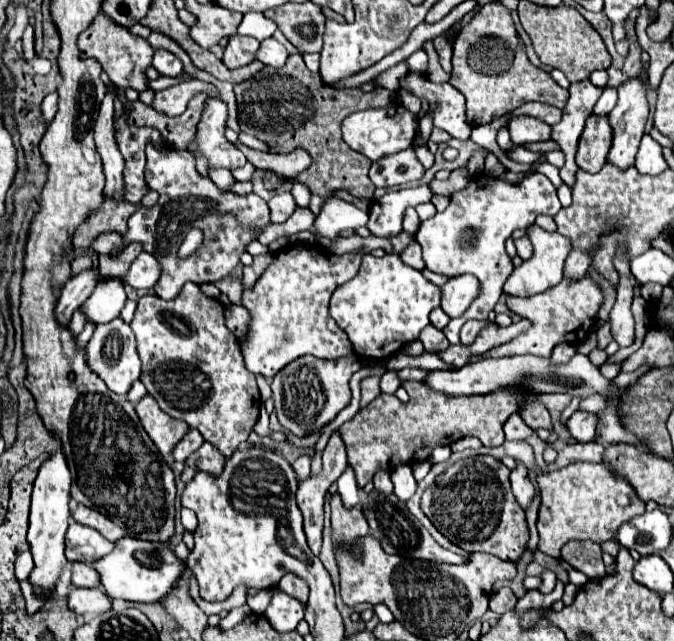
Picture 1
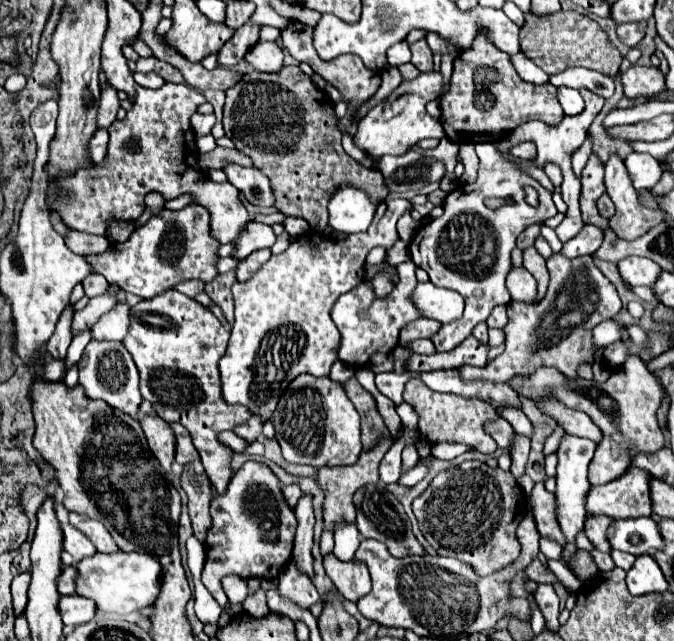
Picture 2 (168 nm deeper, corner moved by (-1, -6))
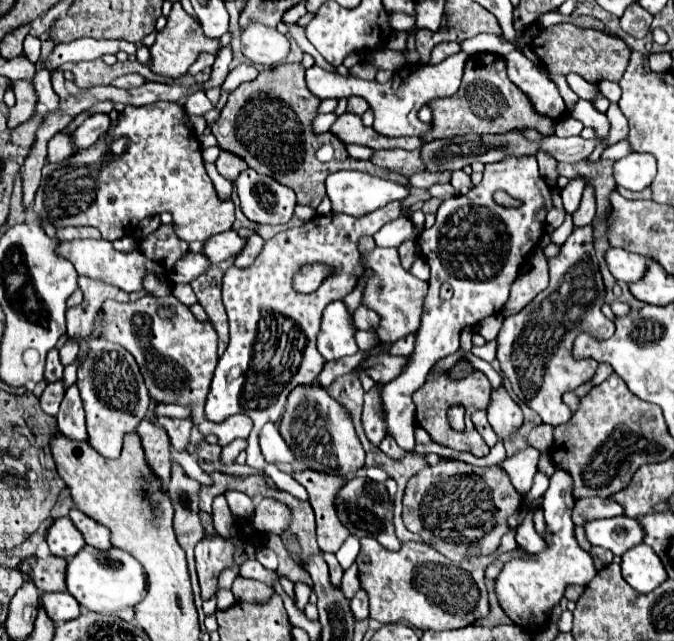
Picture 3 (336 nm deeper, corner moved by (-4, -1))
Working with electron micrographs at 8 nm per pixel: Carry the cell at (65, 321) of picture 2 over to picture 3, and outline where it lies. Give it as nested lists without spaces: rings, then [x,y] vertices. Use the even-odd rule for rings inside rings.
[[[54,347],[54,349],[48,353],[48,359],[46,359],[46,371],[44,371],[44,379],[46,379],[48,383],[58,381],[58,379],[62,379],[62,371],[64,371],[64,365],[60,363],[58,349]]]

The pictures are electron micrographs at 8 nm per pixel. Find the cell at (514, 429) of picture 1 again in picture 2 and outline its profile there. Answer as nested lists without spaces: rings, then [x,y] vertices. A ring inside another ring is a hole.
[[[497,418],[497,420],[491,420],[487,426],[485,426],[485,432],[489,432],[489,436],[493,436],[493,440],[497,442],[497,448],[505,450],[509,448],[509,440],[513,438],[513,428],[507,420],[503,418]]]

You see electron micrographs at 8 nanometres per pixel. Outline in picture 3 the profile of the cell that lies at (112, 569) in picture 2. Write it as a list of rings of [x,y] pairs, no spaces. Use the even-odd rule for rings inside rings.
[[[84,547],[66,567],[66,587],[80,605],[94,613],[116,613],[126,607],[136,607],[148,591],[148,579],[144,567],[126,551],[112,547],[108,551],[96,547]]]

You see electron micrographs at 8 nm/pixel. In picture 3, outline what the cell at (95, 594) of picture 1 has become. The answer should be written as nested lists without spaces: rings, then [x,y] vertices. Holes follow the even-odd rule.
[[[44,593],[40,599],[42,607],[46,609],[48,617],[54,623],[64,623],[76,619],[80,615],[80,603],[70,593]]]

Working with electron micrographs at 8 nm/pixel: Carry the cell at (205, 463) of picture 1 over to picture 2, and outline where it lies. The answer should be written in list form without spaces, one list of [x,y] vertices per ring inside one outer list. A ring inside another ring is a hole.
[[[193,460],[183,468],[181,488],[187,492],[189,498],[189,516],[193,524],[193,534],[201,544],[205,544],[205,532],[209,532],[209,524],[211,524],[211,516],[209,516],[211,484],[203,470],[201,460]]]

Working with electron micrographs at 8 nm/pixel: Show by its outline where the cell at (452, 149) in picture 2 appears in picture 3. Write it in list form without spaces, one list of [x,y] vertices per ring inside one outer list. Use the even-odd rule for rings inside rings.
[[[463,170],[453,171],[450,183],[454,187],[455,195],[465,195],[473,188],[470,176]]]

